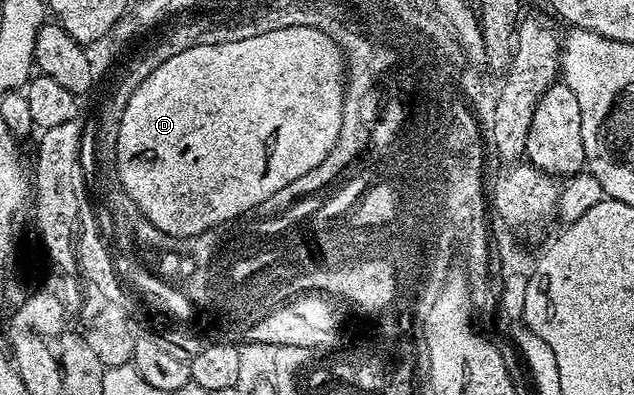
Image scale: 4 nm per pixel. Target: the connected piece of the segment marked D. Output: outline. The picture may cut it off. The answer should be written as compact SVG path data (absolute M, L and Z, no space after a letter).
M290 23L288 27L270 32L260 32L243 38L239 42L222 44L196 44L181 54L168 58L152 73L138 89L131 94L127 108L123 112L122 125L119 127L115 176L123 190L132 198L144 219L153 223L158 233L168 236L195 236L208 228L219 226L228 220L252 212L263 198L270 198L275 190L283 190L287 182L295 182L307 170L315 170L323 158L335 146L339 138L341 111L344 106L346 84L346 65L343 63L342 50L321 28L309 24Z

